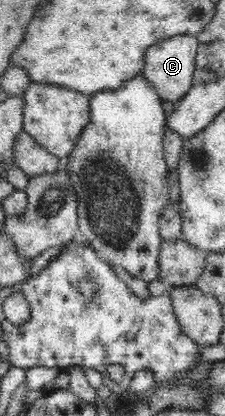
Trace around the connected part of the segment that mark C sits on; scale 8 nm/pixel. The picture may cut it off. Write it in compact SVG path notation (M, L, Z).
M192 34L170 36L164 42L152 44L150 50L144 54L143 77L149 81L152 88L162 100L168 100L176 105L184 94L194 85L194 70L196 70L196 54L198 54L198 40Z

